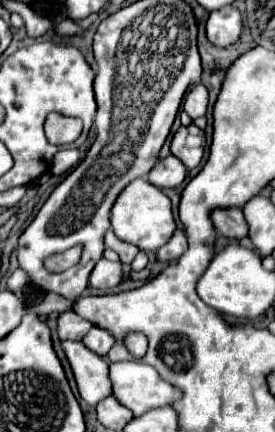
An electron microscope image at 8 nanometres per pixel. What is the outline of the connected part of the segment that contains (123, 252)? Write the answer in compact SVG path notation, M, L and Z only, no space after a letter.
M112 229L104 235L104 243L106 243L106 247L110 247L112 251L118 253L118 257L120 257L122 263L132 263L132 259L134 259L136 253L140 251L136 245L130 245L130 243L118 239L118 237L112 233Z

